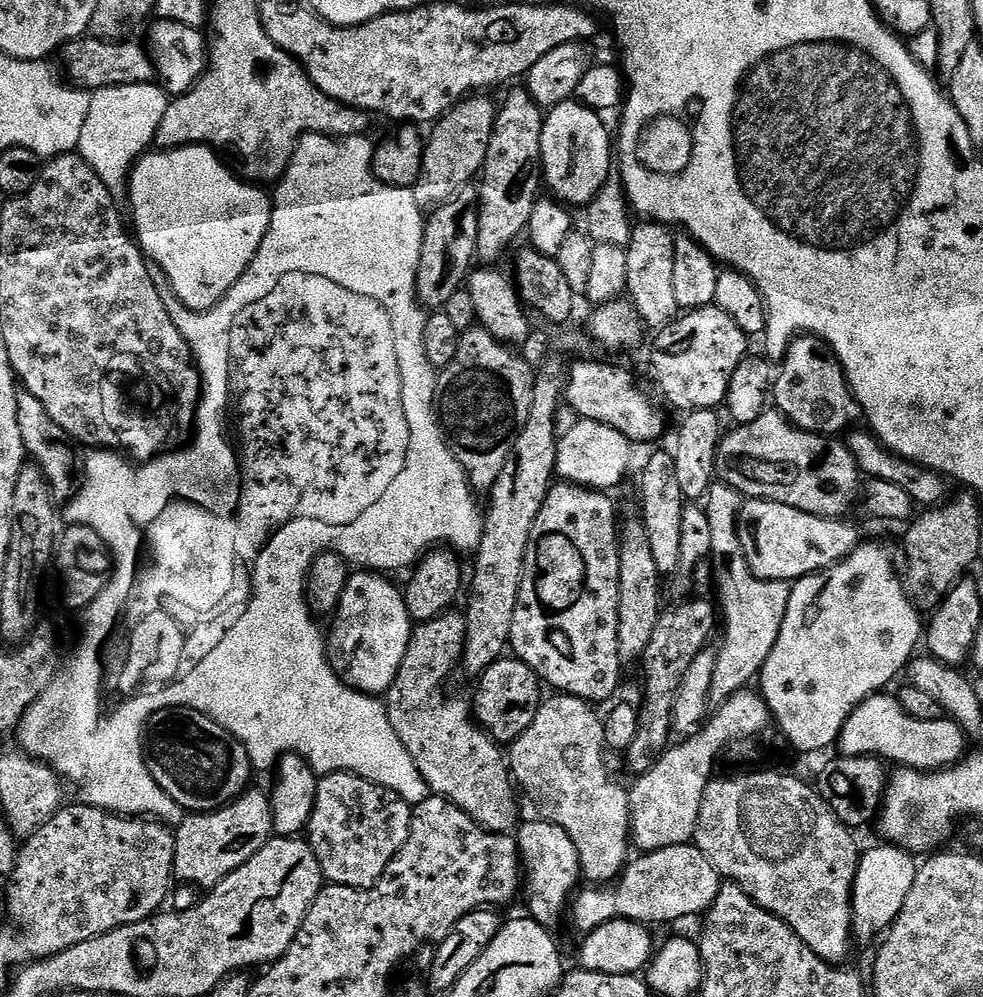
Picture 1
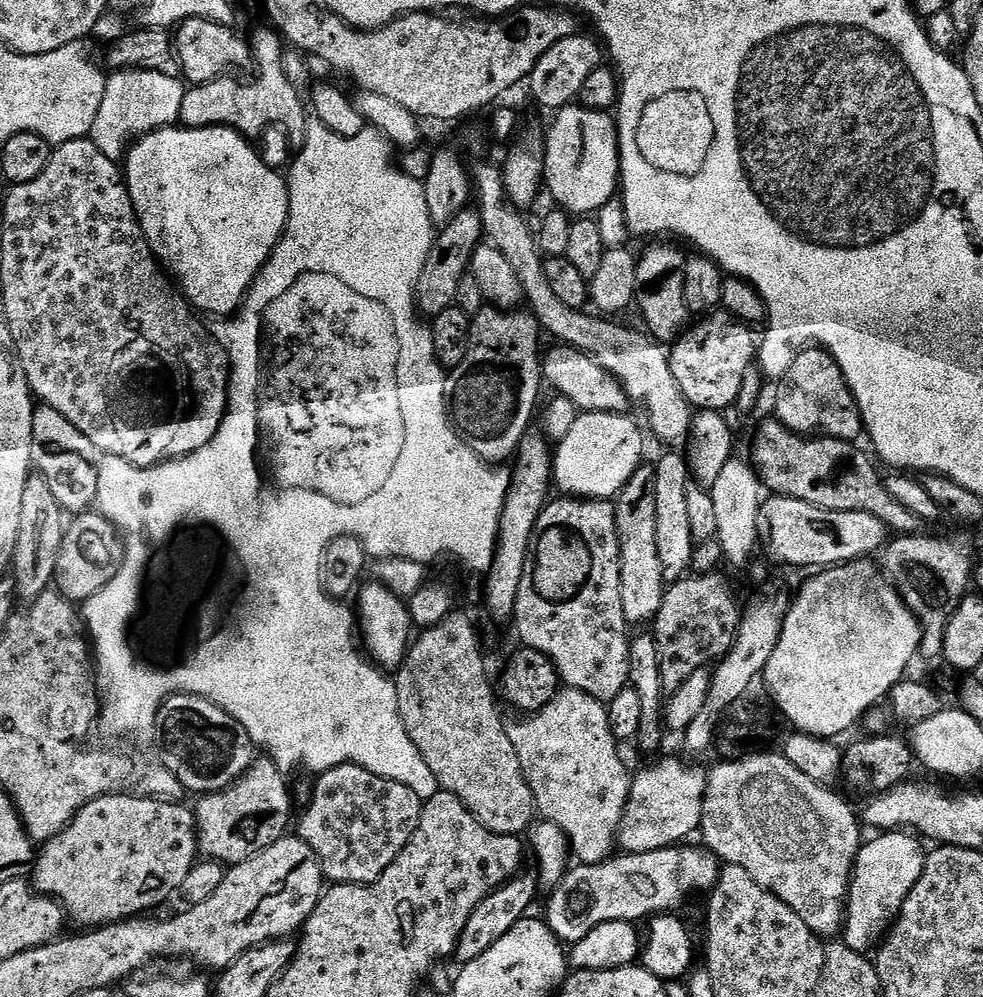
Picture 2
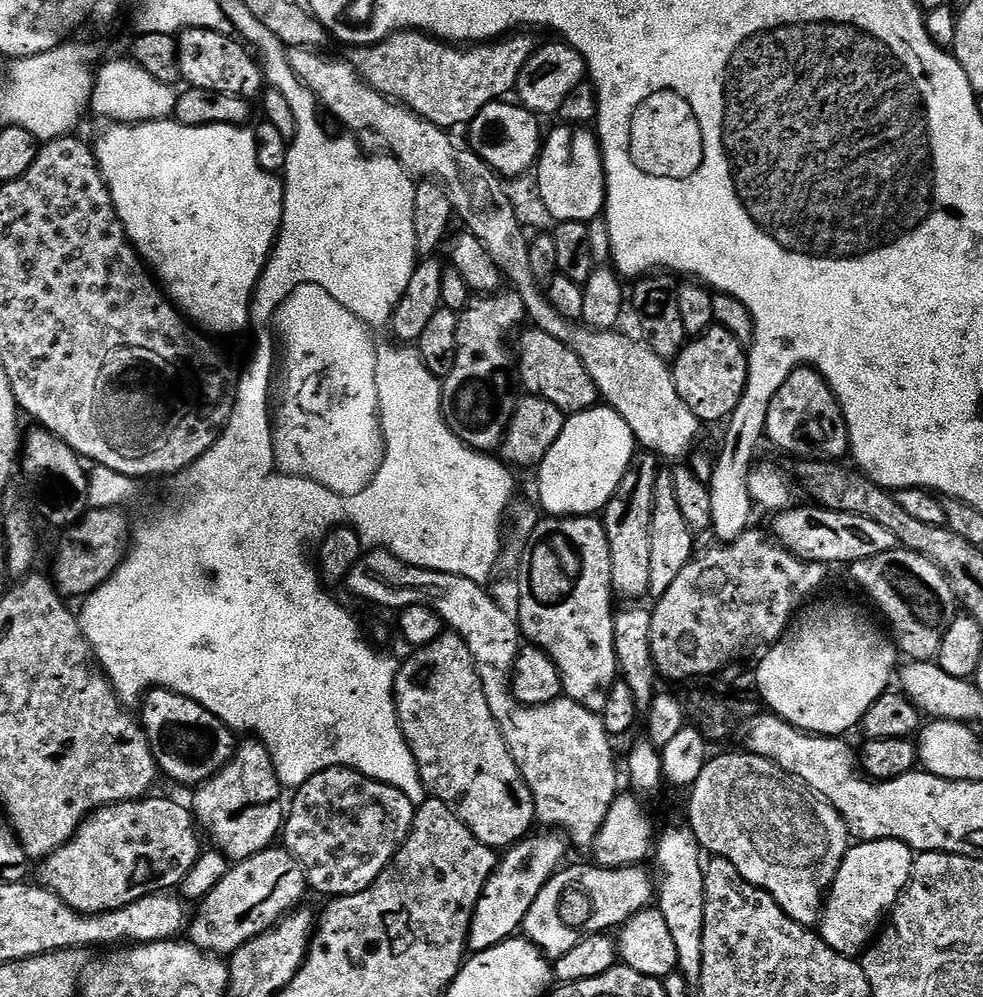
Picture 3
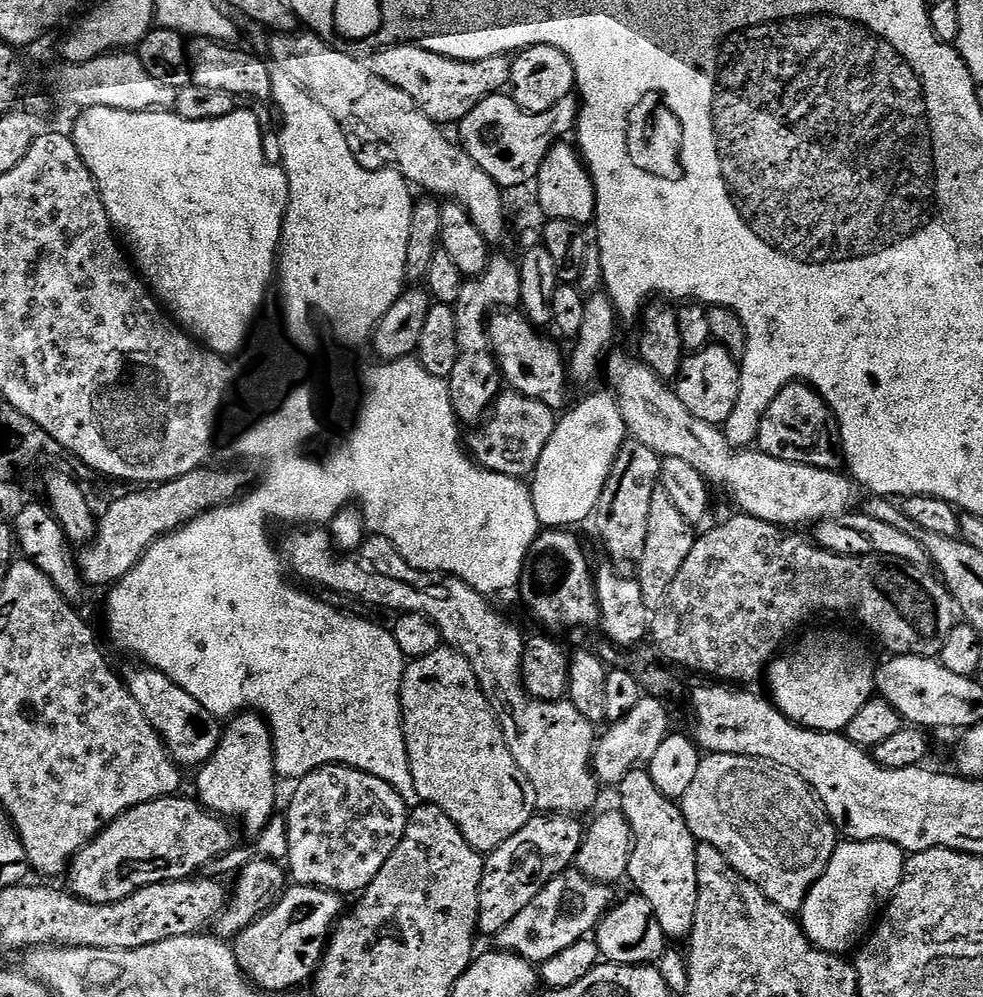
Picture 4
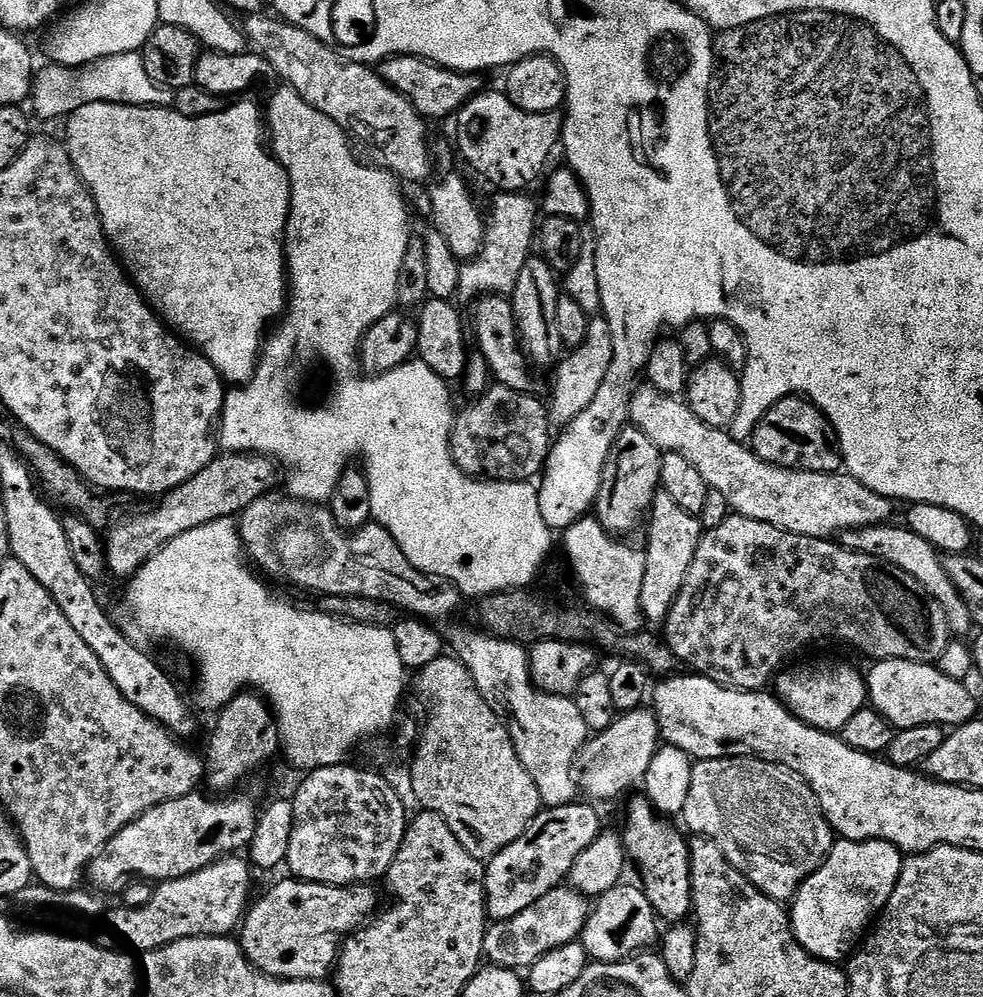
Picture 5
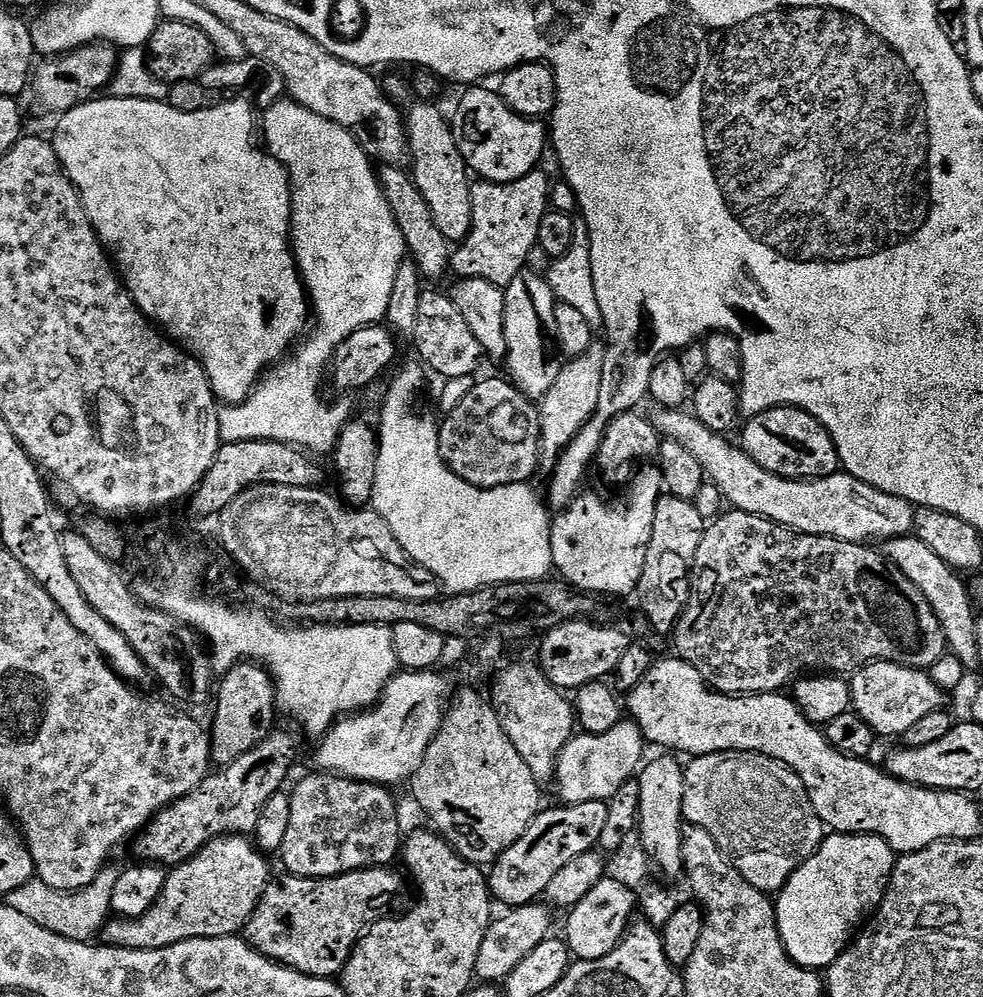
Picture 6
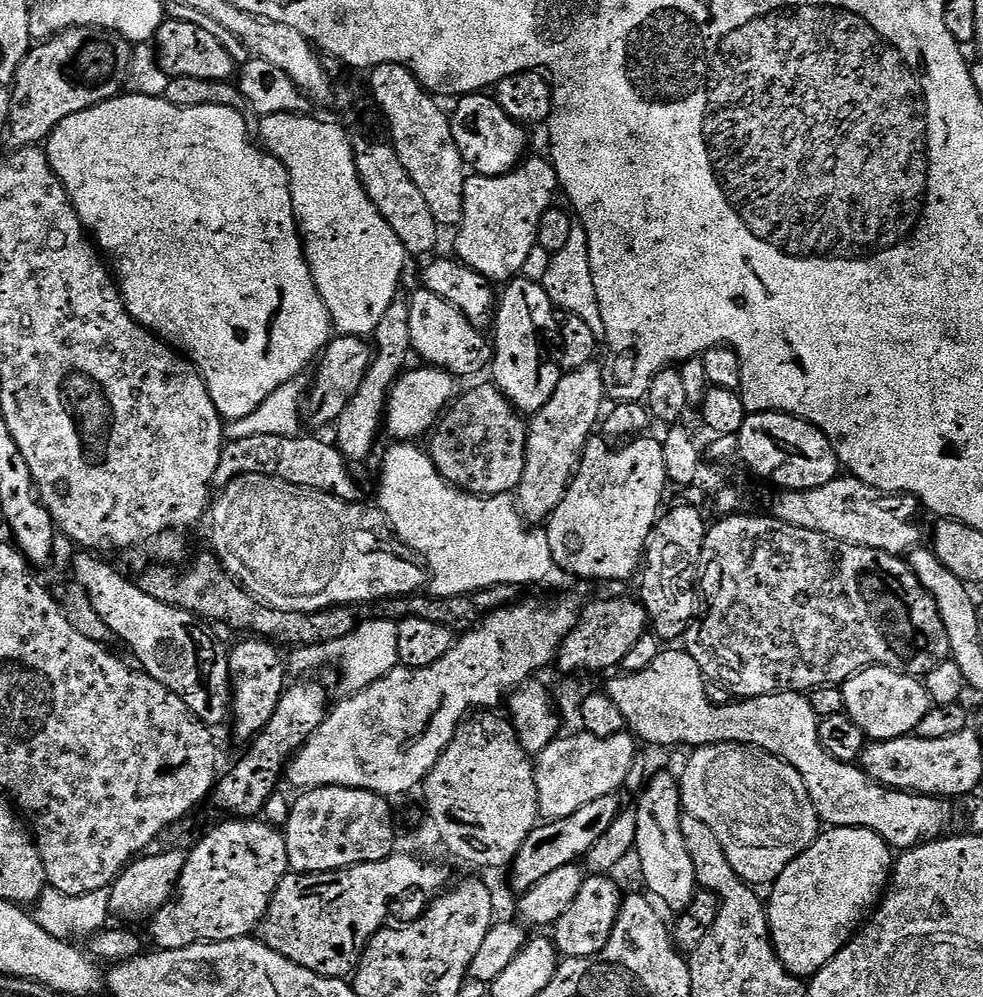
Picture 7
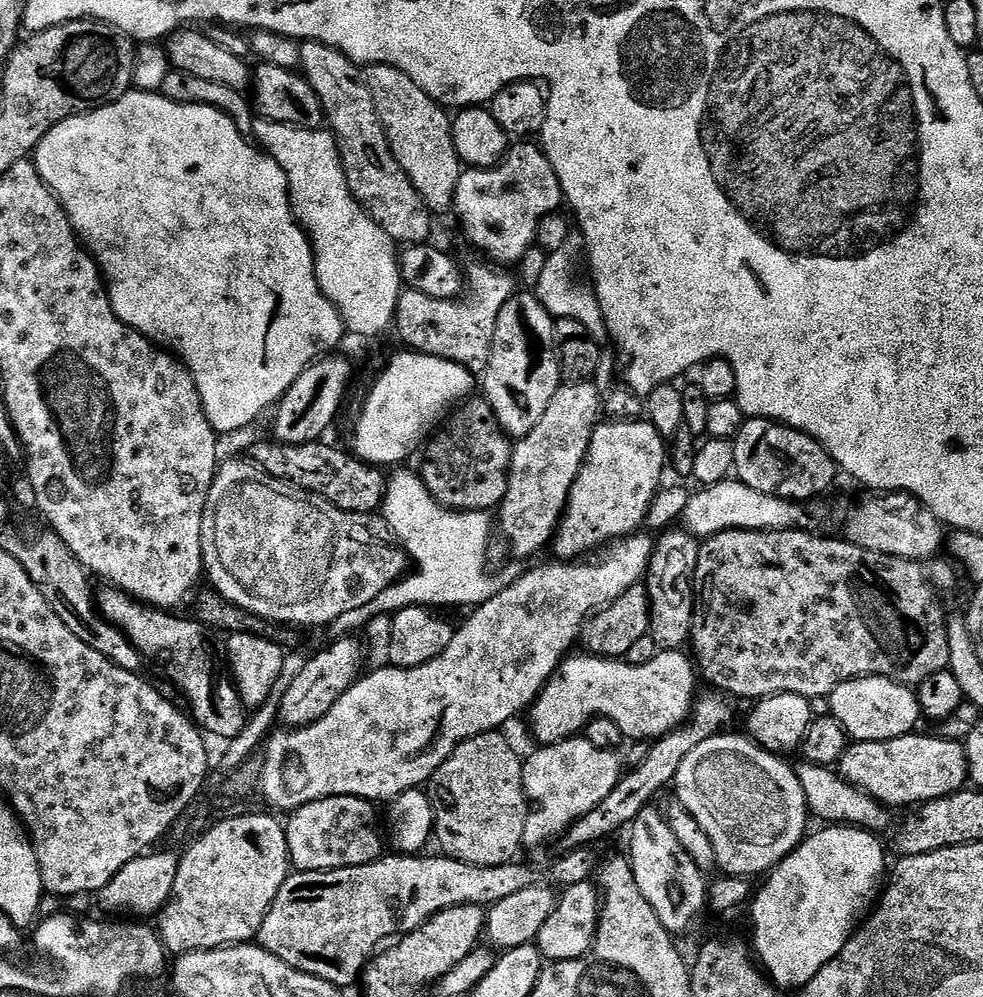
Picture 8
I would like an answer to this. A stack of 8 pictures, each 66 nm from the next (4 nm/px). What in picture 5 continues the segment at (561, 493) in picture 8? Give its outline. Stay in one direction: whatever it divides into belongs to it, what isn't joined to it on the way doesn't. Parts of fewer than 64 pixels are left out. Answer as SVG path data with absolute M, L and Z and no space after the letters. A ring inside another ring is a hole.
M592 318L588 322L586 342L580 348L571 349L554 369L556 381L552 384L552 402L550 401L550 419L553 425L567 426L590 402L594 402L602 382L606 379L606 370L614 358L614 338L611 326L603 318Z

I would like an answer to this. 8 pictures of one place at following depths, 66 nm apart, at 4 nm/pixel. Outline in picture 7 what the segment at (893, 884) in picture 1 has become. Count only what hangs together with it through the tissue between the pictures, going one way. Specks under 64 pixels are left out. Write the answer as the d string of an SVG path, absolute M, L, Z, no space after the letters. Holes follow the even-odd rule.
M833 828L821 831L816 841L811 844L799 856L794 858L794 862L790 862L790 866L786 866L786 870L782 870L782 874L771 885L772 897L767 897L766 907L768 909L768 928L772 932L772 945L776 947L776 956L784 963L784 968L791 976L799 976L801 978L811 978L816 973L821 972L831 960L840 952L846 938L851 937L865 923L866 917L873 911L874 906L879 905L889 883L890 873L894 867L894 852L884 839L874 830L866 830L865 828Z

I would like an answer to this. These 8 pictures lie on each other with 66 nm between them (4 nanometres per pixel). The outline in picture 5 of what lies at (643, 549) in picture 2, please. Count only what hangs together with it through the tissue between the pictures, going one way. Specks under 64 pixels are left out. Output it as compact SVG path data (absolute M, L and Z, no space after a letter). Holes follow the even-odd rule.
M626 426L618 434L606 458L594 505L595 519L599 520L602 527L612 533L613 537L627 537L627 532L632 532L640 523L640 527L645 523L656 493L661 491L660 475L664 455L662 449L641 428Z

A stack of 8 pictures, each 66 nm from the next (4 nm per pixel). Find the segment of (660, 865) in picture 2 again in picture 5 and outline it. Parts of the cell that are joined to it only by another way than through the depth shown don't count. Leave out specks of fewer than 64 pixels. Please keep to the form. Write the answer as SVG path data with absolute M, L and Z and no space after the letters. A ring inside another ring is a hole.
M571 886L551 888L534 906L522 910L512 920L493 923L484 935L484 955L492 966L528 970L535 960L550 954L558 946L566 946L581 939L590 911L589 897Z

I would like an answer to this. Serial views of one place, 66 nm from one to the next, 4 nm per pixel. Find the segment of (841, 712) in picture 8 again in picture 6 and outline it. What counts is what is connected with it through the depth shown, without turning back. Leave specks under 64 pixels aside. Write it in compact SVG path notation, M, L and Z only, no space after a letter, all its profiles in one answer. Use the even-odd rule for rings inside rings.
M888 660L873 661L859 669L851 679L853 709L870 722L877 735L901 737L927 714L945 704L945 691L932 681L925 669L908 668ZM855 677L855 678L854 678Z

